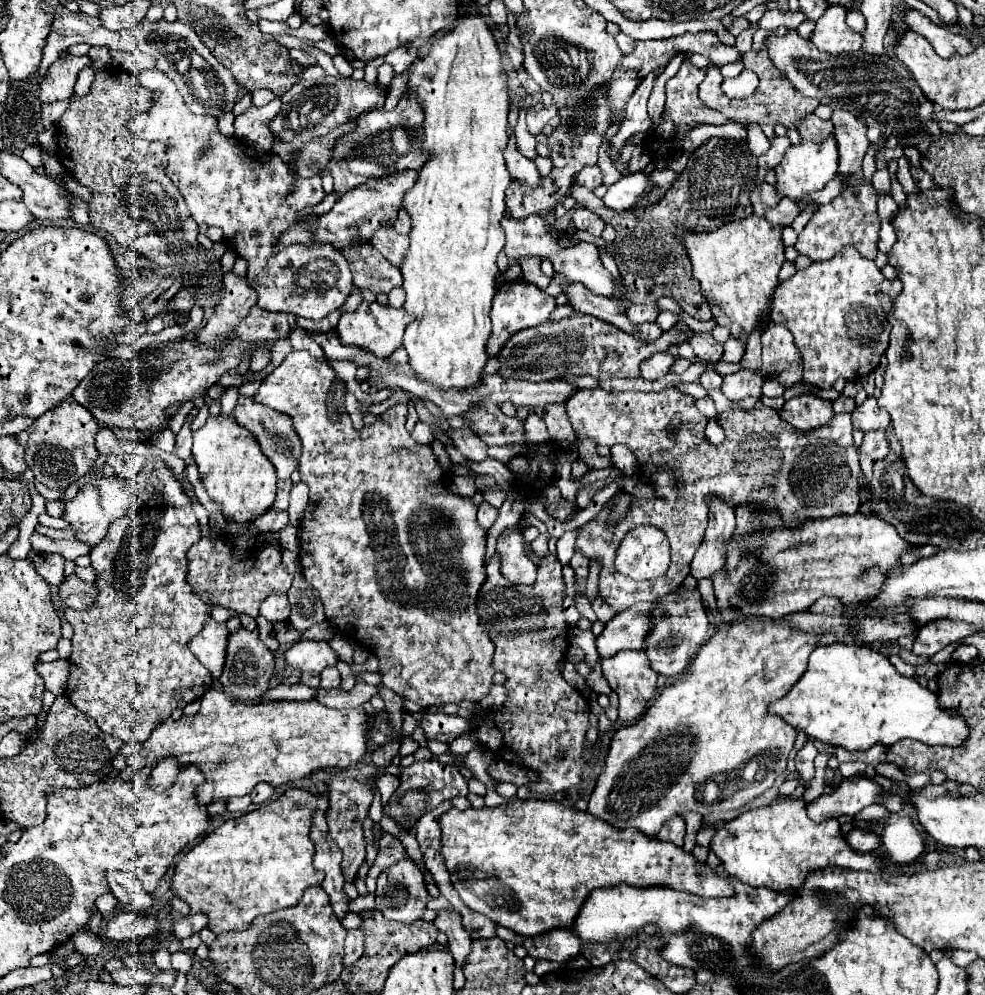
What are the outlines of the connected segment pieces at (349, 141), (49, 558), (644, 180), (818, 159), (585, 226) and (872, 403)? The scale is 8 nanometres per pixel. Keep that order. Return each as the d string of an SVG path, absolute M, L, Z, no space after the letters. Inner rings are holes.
M402 97L392 111L374 109L362 113L358 119L354 119L356 129L350 131L350 135L346 135L342 143L338 143L338 151L334 151L334 157L346 159L346 163L350 163L350 171L364 177L384 177L386 173L398 169L418 169L424 163L424 155L418 151L418 143L412 143L410 131L414 127L420 127L422 119L422 109L414 97Z
M46 553L38 559L36 571L44 577L48 585L60 585L64 579L64 557L58 553Z
M630 173L626 177L620 177L612 187L608 187L608 193L604 195L604 205L614 211L626 211L634 207L640 199L648 199L650 187L652 181L648 173Z
M828 137L822 143L814 141L802 141L796 147L790 147L782 159L782 163L774 169L776 171L776 191L782 197L788 197L792 201L802 199L802 195L808 195L812 191L820 191L830 179L834 179L838 167L838 151L834 137Z
M584 207L576 209L574 215L572 215L572 223L574 223L578 229L588 231L588 233L594 235L594 237L602 237L604 221L602 221L596 213L592 213L590 209L584 209Z
M866 397L864 403L854 409L852 425L862 431L886 429L886 427L890 427L890 417L882 407L878 407L876 397Z

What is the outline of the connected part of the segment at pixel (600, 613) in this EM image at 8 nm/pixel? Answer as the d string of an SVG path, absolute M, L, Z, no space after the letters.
M598 597L594 603L592 603L592 609L594 609L594 613L596 613L596 617L598 617L598 621L602 621L602 623L608 623L616 613Z

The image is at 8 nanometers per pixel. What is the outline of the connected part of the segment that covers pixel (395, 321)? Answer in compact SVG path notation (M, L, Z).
M360 303L356 311L340 315L336 329L338 329L338 339L342 345L362 347L364 351L370 351L372 355L386 359L398 347L402 347L402 335L406 331L406 327L410 325L410 321L412 321L412 317L406 315L404 309L392 309L388 305L382 307L378 303Z

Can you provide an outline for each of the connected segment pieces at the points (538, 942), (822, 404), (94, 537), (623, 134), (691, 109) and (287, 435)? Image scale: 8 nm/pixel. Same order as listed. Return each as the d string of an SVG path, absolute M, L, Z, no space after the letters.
M498 925L496 935L504 941L512 941L514 945L524 945L528 955L534 959L566 963L580 953L580 941L574 937L574 933L570 933L570 929L564 929L564 927L546 931L542 935L526 937L526 935L518 935L518 933Z
M800 395L786 401L784 407L780 409L780 415L792 427L800 431L810 431L826 425L834 417L834 411L832 401L820 399L816 395Z
M96 477L96 479L90 479L84 489L80 489L80 493L66 503L66 509L64 509L64 519L70 521L70 527L74 529L76 533L76 541L82 541L90 547L96 547L110 523L118 517L122 517L130 507L134 505L134 493L130 489L130 481L128 479L118 479L118 477L110 477L110 479L104 479L104 477Z
M648 75L648 79L642 81L638 85L638 91L634 91L634 95L630 97L630 103L626 105L626 119L622 121L622 127L618 129L618 133L610 139L610 145L616 149L616 151L610 153L612 159L618 159L620 149L624 147L624 141L632 133L646 133L646 131L650 131L652 121L648 119L648 113L646 113L646 101L648 101L648 95L650 95L652 85L654 85L652 81L654 81L654 75Z
M684 61L680 71L666 83L666 109L664 119L676 123L676 137L682 137L698 123L722 125L722 113L706 107L698 97L698 85L708 69L700 69Z
M240 395L238 401L236 401L236 407L234 407L234 419L242 427L246 427L250 433L254 433L256 441L260 443L262 453L266 453L266 457L276 467L278 479L290 479L292 471L298 467L298 451L302 451L298 433L294 431L294 423L290 421L290 417L288 415L278 415L278 413L270 411L268 407L262 407L260 403L254 403L252 397Z

